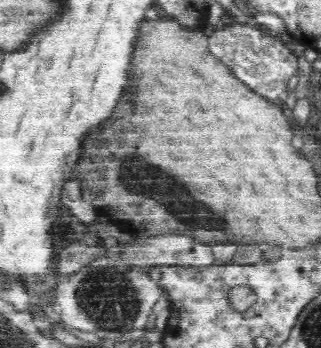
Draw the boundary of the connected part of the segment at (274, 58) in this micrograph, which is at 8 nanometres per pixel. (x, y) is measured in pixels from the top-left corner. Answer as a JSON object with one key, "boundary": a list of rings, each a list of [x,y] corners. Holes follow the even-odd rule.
{"boundary":[[[234,21],[221,30],[210,32],[208,48],[210,55],[216,56],[216,59],[230,67],[240,80],[271,101],[280,101],[288,88],[288,80],[298,74],[297,57],[286,44],[279,37],[266,36],[260,29],[250,26],[248,23]],[[220,38],[234,52],[220,52]]]}

